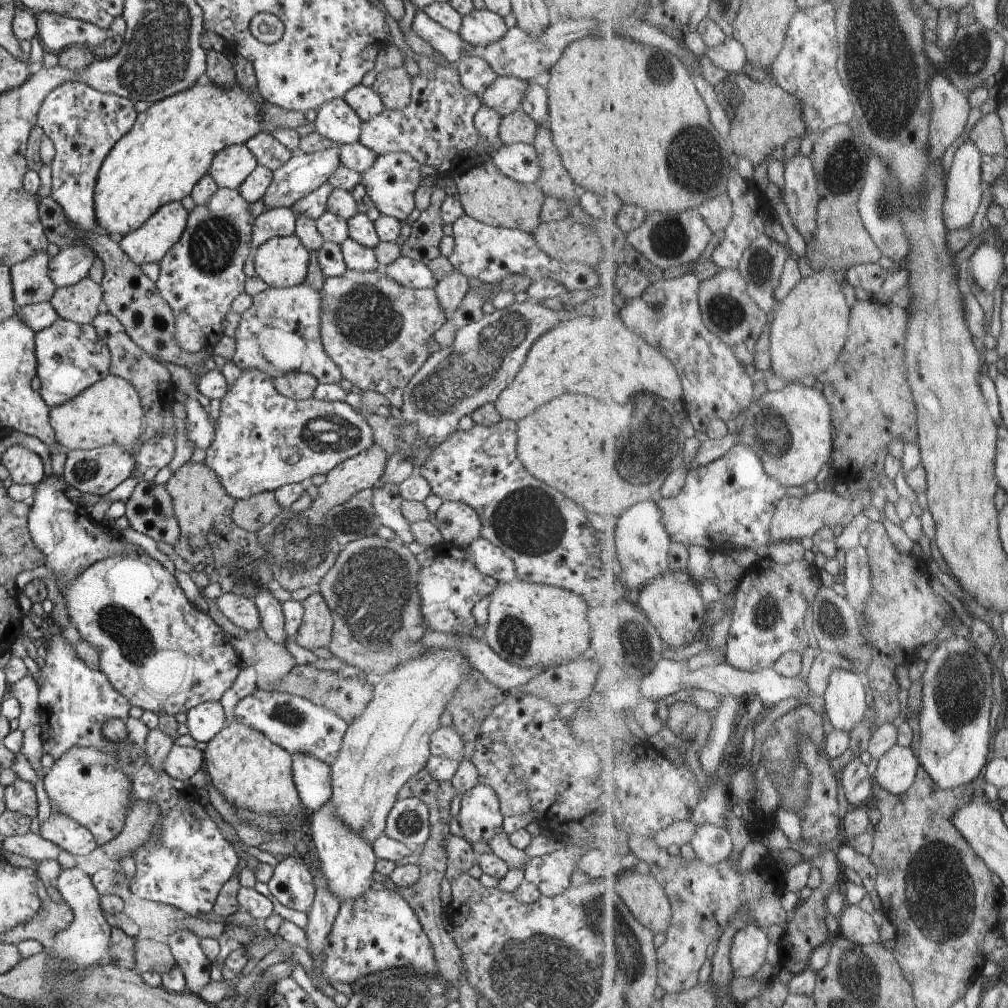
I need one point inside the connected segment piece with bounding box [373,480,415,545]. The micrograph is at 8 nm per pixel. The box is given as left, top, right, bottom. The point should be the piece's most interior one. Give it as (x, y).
(387, 500)

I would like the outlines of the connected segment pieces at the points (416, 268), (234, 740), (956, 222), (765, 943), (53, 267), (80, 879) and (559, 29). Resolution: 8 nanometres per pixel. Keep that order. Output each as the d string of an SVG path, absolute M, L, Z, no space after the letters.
M398 257L388 266L382 267L387 277L409 289L434 289L437 285L428 267L408 257Z
M234 720L212 740L202 745L206 774L224 800L238 809L248 809L261 815L274 815L284 823L292 823L306 812L294 781L291 754L268 740L262 732Z
M972 140L963 144L955 155L948 174L949 192L944 207L945 221L950 231L968 231L982 208L988 186L984 176L984 160L985 152Z
M752 922L742 927L733 944L733 963L738 976L753 977L766 966L772 942L767 928Z
M70 246L50 258L48 274L56 287L76 284L89 274L96 254L87 247Z
M78 867L65 869L56 877L56 888L74 913L68 929L57 933L48 943L48 947L56 948L52 956L70 962L70 964L106 964L112 962L109 940L112 927L108 924L100 907L100 894L96 890L91 876Z
M564 20L554 26L549 26L546 32L539 37L525 33L518 28L509 28L501 39L495 40L486 46L475 46L463 41L463 54L470 57L484 59L496 72L498 77L518 77L523 81L550 70L555 62L561 57L563 50L572 42L578 40L578 22L576 20Z

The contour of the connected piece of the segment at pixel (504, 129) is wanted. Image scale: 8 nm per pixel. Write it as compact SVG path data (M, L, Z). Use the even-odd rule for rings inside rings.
M522 108L501 118L499 126L500 145L512 143L533 144L537 124L535 120Z

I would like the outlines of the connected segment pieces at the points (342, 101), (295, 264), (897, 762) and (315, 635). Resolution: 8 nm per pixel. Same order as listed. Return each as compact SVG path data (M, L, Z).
M344 97L325 102L318 110L315 130L334 144L350 144L359 140L363 120Z
M295 234L267 240L253 252L257 276L269 287L288 288L306 278L310 252Z
M900 742L879 762L876 780L894 794L908 792L918 782L923 767L921 757L914 752L914 748Z
M313 593L302 602L304 614L302 624L296 633L294 640L308 650L316 650L316 648L324 648L330 646L333 638L333 616L330 607L327 605L325 598L321 593Z

